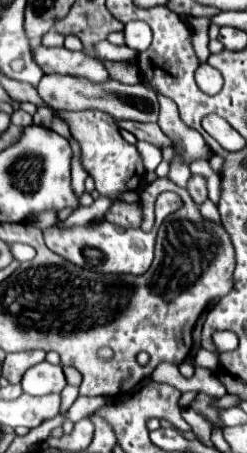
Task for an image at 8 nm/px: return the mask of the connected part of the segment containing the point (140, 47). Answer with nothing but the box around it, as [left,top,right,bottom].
[125,22,151,52]

